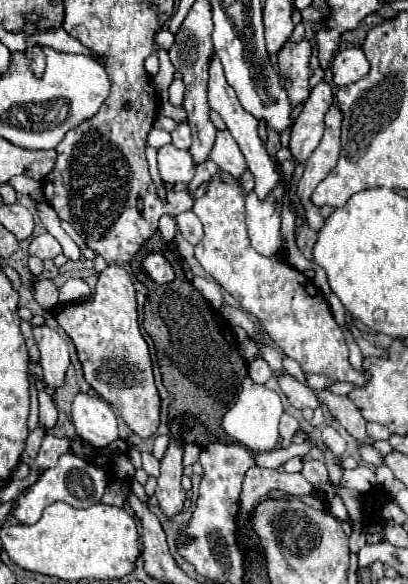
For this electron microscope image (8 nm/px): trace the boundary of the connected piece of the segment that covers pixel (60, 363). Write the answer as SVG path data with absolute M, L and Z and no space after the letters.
M47 325L33 327L33 337L39 345L41 357L39 365L43 367L43 379L51 389L59 389L65 383L65 373L69 367L69 351L65 339L49 329Z

